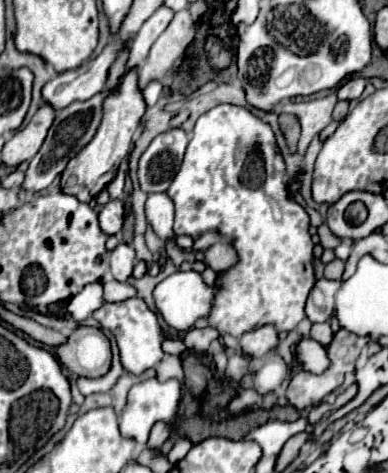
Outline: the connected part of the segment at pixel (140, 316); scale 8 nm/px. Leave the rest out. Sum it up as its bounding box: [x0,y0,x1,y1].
[93,298,163,374]

